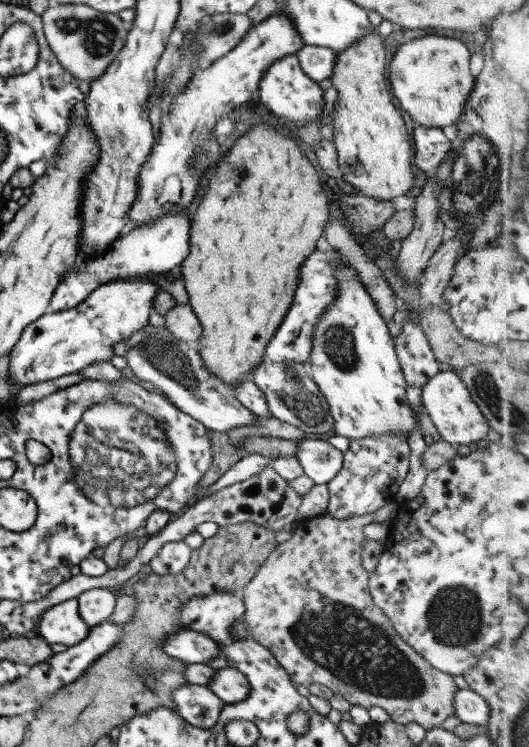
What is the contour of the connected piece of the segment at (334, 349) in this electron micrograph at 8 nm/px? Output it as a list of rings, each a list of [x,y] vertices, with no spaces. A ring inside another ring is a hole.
[[[349,266],[336,268],[337,288],[331,306],[325,314],[319,316],[319,322],[313,326],[311,334],[311,352],[307,358],[309,376],[317,385],[327,401],[333,418],[334,434],[345,436],[349,440],[359,440],[365,436],[383,436],[383,434],[405,434],[407,437],[415,430],[416,415],[405,397],[405,379],[399,367],[394,347],[394,337],[387,331],[381,315],[363,284],[357,281],[357,274]]]

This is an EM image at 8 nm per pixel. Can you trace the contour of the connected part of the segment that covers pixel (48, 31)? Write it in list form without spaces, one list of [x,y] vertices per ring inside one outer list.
[[[52,4],[40,14],[43,36],[47,41],[48,47],[59,61],[59,64],[73,76],[77,81],[86,80],[91,82],[99,78],[105,68],[111,64],[111,60],[119,54],[119,50],[125,44],[125,36],[131,28],[131,24],[123,22],[116,14],[102,13],[93,10],[90,6],[79,4]]]

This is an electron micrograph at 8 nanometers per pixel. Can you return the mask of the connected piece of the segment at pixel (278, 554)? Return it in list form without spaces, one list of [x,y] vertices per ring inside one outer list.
[[[393,501],[391,504],[377,508],[375,512],[363,514],[361,516],[349,517],[346,519],[335,519],[329,514],[320,514],[319,516],[310,517],[307,519],[296,520],[293,523],[291,537],[276,547],[267,555],[267,558],[260,564],[251,580],[239,590],[238,595],[243,601],[244,614],[241,616],[244,625],[247,625],[248,638],[256,644],[263,646],[279,663],[279,666],[285,670],[287,677],[291,683],[295,685],[308,686],[310,684],[320,684],[327,687],[335,695],[347,699],[349,703],[363,708],[371,708],[379,706],[387,715],[389,720],[407,724],[411,721],[420,724],[427,731],[429,729],[439,727],[440,724],[453,714],[453,697],[458,690],[451,675],[444,674],[440,670],[434,669],[427,663],[417,652],[414,652],[403,640],[395,633],[392,625],[387,621],[386,616],[379,607],[373,603],[373,599],[368,591],[368,573],[361,567],[361,547],[365,540],[362,528],[371,523],[383,522],[383,520],[393,521],[399,513],[399,501]]]

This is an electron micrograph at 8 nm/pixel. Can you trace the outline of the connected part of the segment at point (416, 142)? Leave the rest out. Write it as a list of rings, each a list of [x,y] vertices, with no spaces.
[[[415,125],[411,142],[415,148],[413,164],[426,174],[437,169],[450,148],[450,142],[441,129],[421,125]]]

